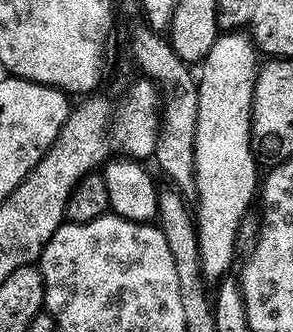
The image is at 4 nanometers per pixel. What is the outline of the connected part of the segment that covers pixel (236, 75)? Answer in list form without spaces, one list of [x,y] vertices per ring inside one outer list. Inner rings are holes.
[[[227,31],[214,38],[210,42],[211,50],[207,53],[207,58],[203,61],[203,70],[197,73],[197,84],[199,86],[199,106],[197,107],[197,139],[195,140],[195,191],[193,194],[193,222],[195,224],[195,234],[199,240],[199,266],[203,269],[204,278],[219,277],[231,265],[231,260],[235,257],[235,240],[239,237],[239,224],[243,221],[243,216],[247,213],[247,208],[253,205],[257,197],[257,186],[260,184],[260,174],[255,174],[255,164],[257,158],[255,151],[251,147],[251,104],[253,103],[253,91],[255,90],[255,74],[257,72],[257,50],[254,41],[243,31]]]

